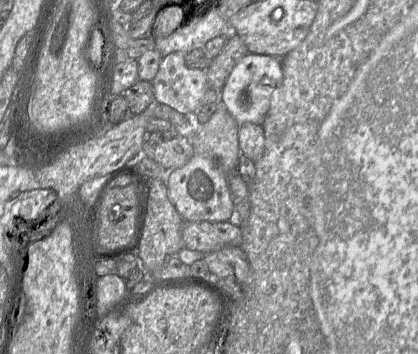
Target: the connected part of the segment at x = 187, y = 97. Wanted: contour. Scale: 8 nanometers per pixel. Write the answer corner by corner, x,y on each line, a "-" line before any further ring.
174,52
164,56
151,83
155,101
168,105
184,115
193,113
199,107
221,101
221,91
213,91
209,88
206,70
188,67
184,52

